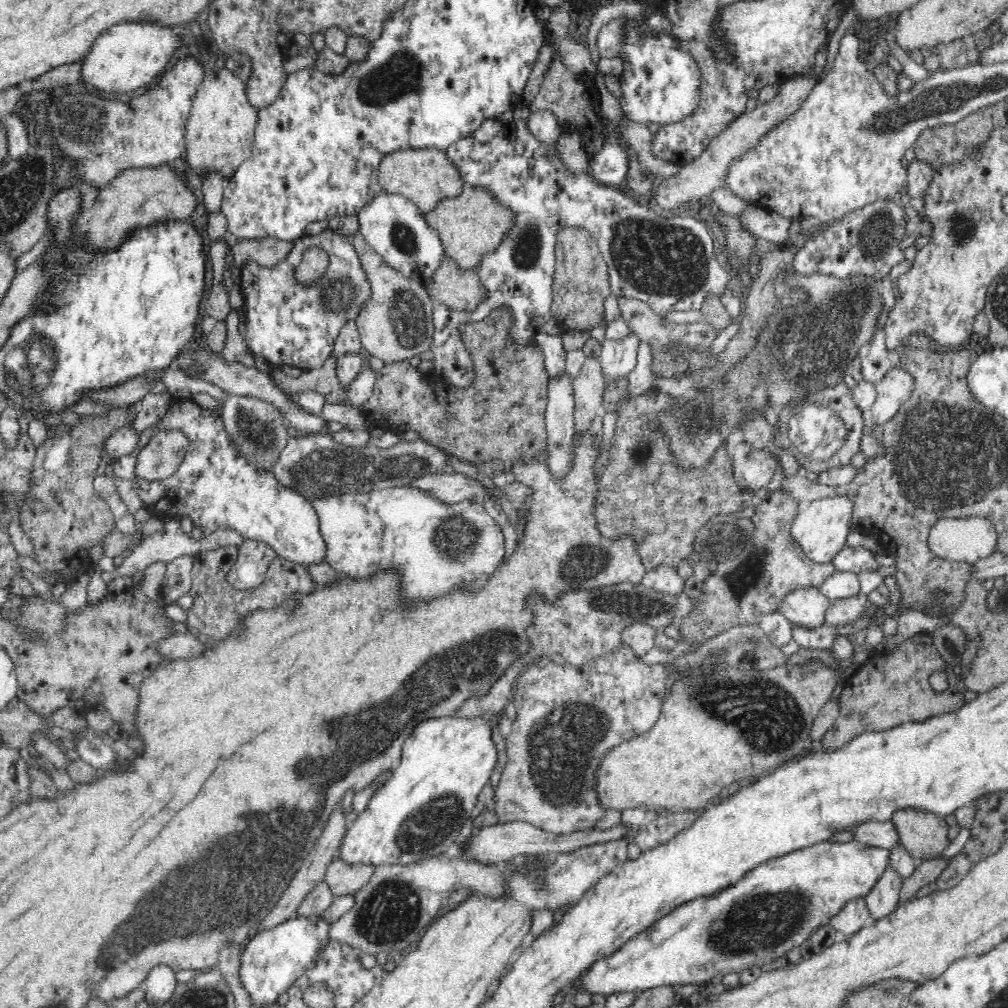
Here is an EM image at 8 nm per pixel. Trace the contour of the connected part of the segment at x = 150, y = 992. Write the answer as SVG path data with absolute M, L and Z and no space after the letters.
M164 964L155 966L150 976L143 980L142 989L145 992L145 1001L152 1005L163 1005L176 988L177 981L171 968Z

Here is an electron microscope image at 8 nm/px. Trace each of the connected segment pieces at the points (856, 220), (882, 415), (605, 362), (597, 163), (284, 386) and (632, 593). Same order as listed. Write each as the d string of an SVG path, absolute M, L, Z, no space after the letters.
M879 199L841 219L820 222L819 226L808 230L807 242L796 252L792 267L799 273L822 272L837 277L862 274L882 280L895 265L905 263L904 250L898 244L910 232L910 225L903 204Z
M895 364L875 385L877 398L871 407L873 422L887 423L913 396L915 380L899 364Z
M634 331L623 339L606 339L601 344L600 368L605 384L617 378L627 378L636 366L639 340Z
M615 143L608 144L590 158L589 175L599 184L613 187L625 179L630 168L630 160L622 148Z
M330 355L321 367L303 370L297 378L291 377L273 369L270 373L273 382L280 390L290 394L292 392L316 391L325 397L328 404L344 405L348 393L336 375L337 358Z
M642 583L614 584L604 588L594 588L593 591L572 591L560 596L556 607L546 608L546 604L538 604L538 618L529 629L532 650L520 662L516 662L502 681L493 684L489 695L482 699L469 699L464 706L458 708L454 715L458 717L492 716L500 713L514 688L515 680L520 676L522 668L538 658L548 657L551 653L561 654L570 665L583 665L603 653L612 652L622 643L624 628L642 622L662 630L670 625L679 625L686 618L696 614L696 598L690 597L686 591L681 593L663 593L646 588Z

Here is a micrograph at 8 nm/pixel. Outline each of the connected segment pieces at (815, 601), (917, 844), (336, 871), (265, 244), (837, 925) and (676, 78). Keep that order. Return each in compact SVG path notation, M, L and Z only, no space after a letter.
M802 587L782 599L779 612L792 624L818 627L826 623L826 609L830 604L831 600L817 587Z
M908 807L894 812L890 821L898 833L898 844L902 845L916 860L940 856L950 842L947 835L950 827L946 824L942 815L924 809Z
M334 858L327 866L325 882L335 897L355 895L371 880L374 870L373 865L348 864Z
M274 237L239 239L231 249L235 264L241 270L250 260L266 268L272 268L286 261L293 244L294 241L283 241Z
M865 898L849 900L829 923L836 931L843 932L847 937L855 935L862 927L871 923Z
M644 22L644 32L638 28L625 35L625 46L618 56L624 60L624 69L620 74L622 80L617 80L620 82L615 85L619 86L618 89L613 87L624 117L645 126L647 122L670 124L682 120L699 100L700 76L694 59L675 46L676 36L666 31L655 31L652 35L649 33L651 30Z

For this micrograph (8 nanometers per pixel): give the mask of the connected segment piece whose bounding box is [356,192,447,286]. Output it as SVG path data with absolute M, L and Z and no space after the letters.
M383 192L361 208L356 216L359 222L357 231L381 258L397 272L413 277L422 286L425 286L447 257L443 252L442 241L437 232L428 226L423 212L400 194Z

